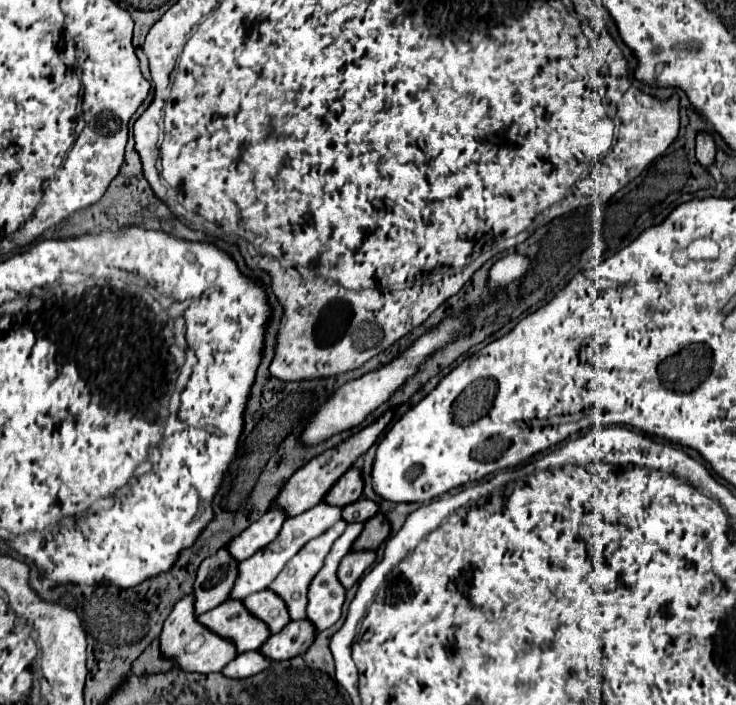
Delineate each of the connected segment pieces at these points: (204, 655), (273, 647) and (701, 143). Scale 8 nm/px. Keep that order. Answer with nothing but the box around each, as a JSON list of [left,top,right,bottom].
[[160,596,236,674],[260,620,314,660],[696,132,716,170]]

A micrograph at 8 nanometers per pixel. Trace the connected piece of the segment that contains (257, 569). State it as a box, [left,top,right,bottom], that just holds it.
[228,502,340,600]

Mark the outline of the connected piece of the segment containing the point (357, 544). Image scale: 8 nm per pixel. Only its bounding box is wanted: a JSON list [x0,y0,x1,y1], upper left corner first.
[352,514,390,550]

